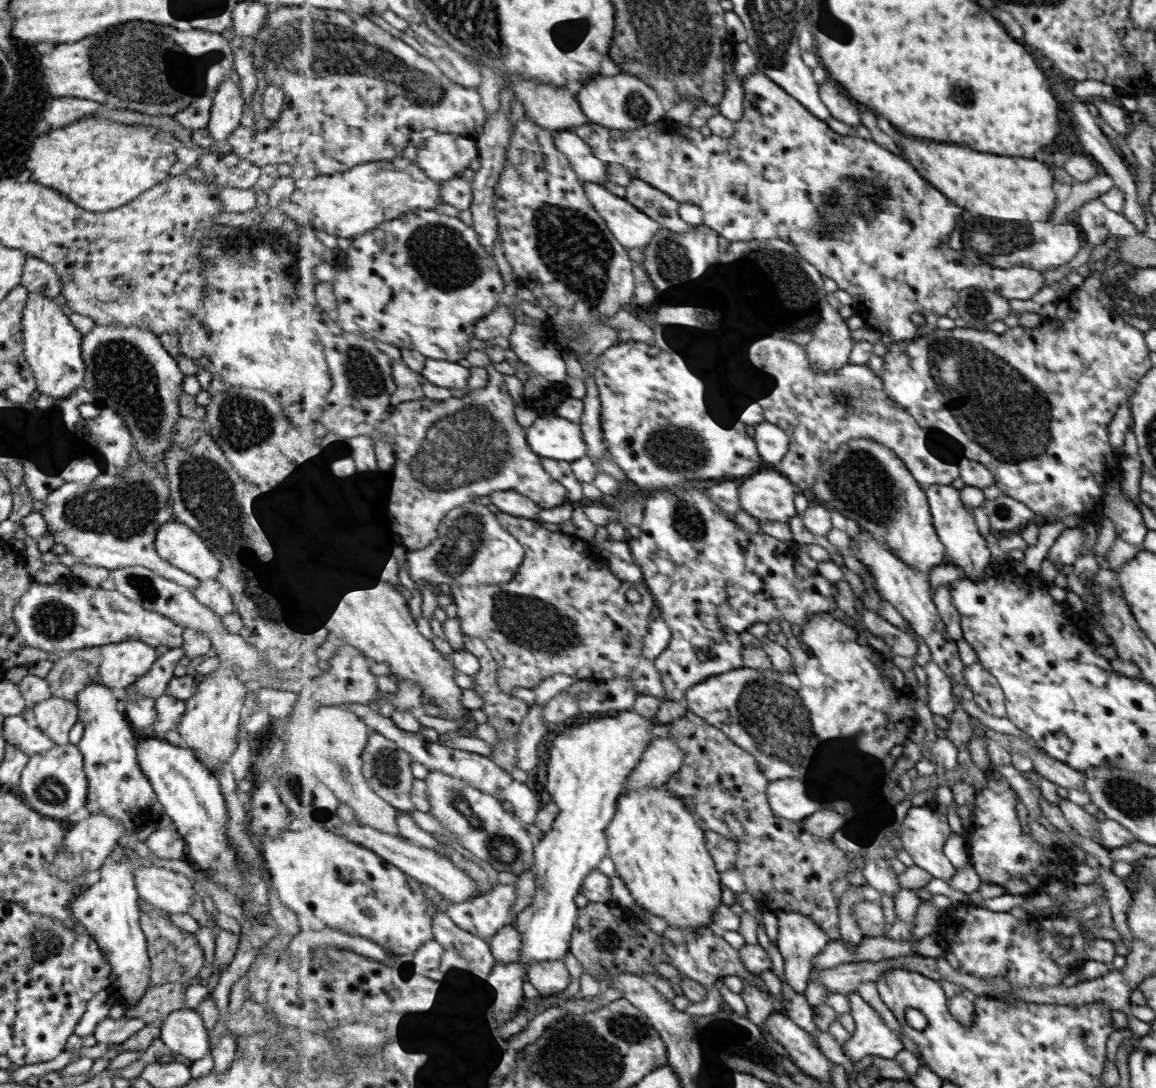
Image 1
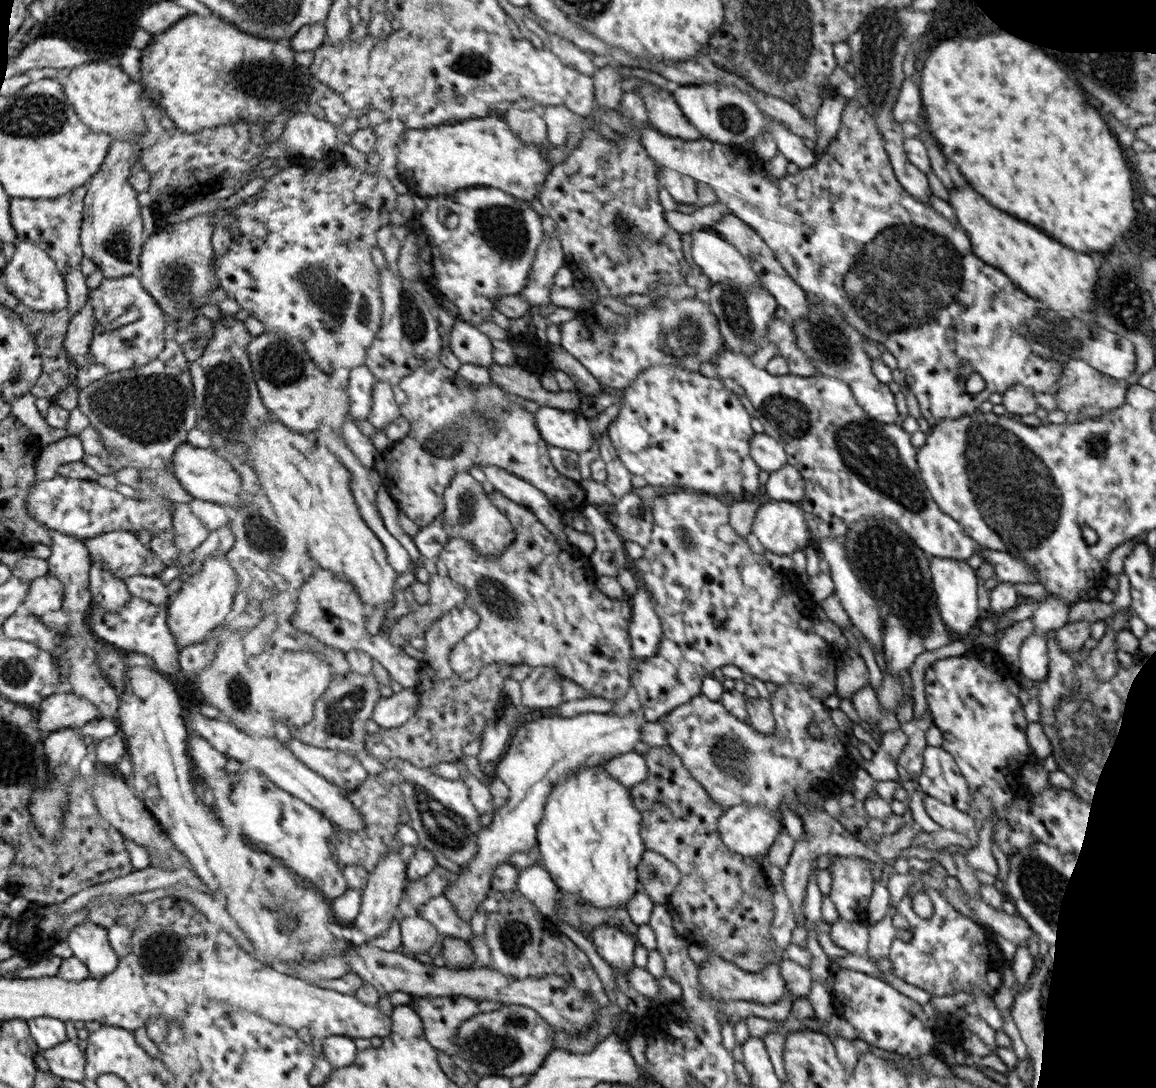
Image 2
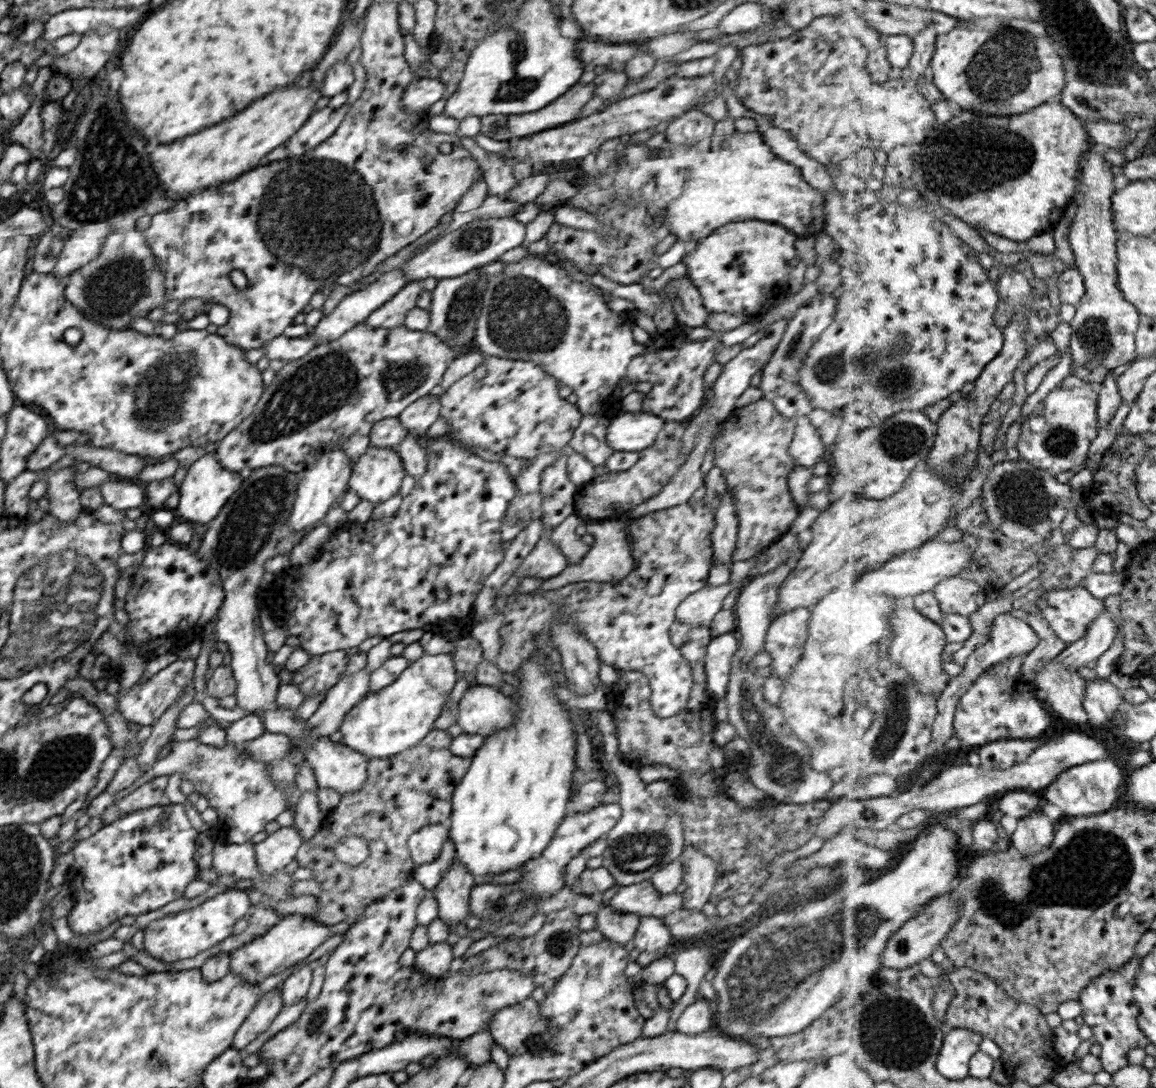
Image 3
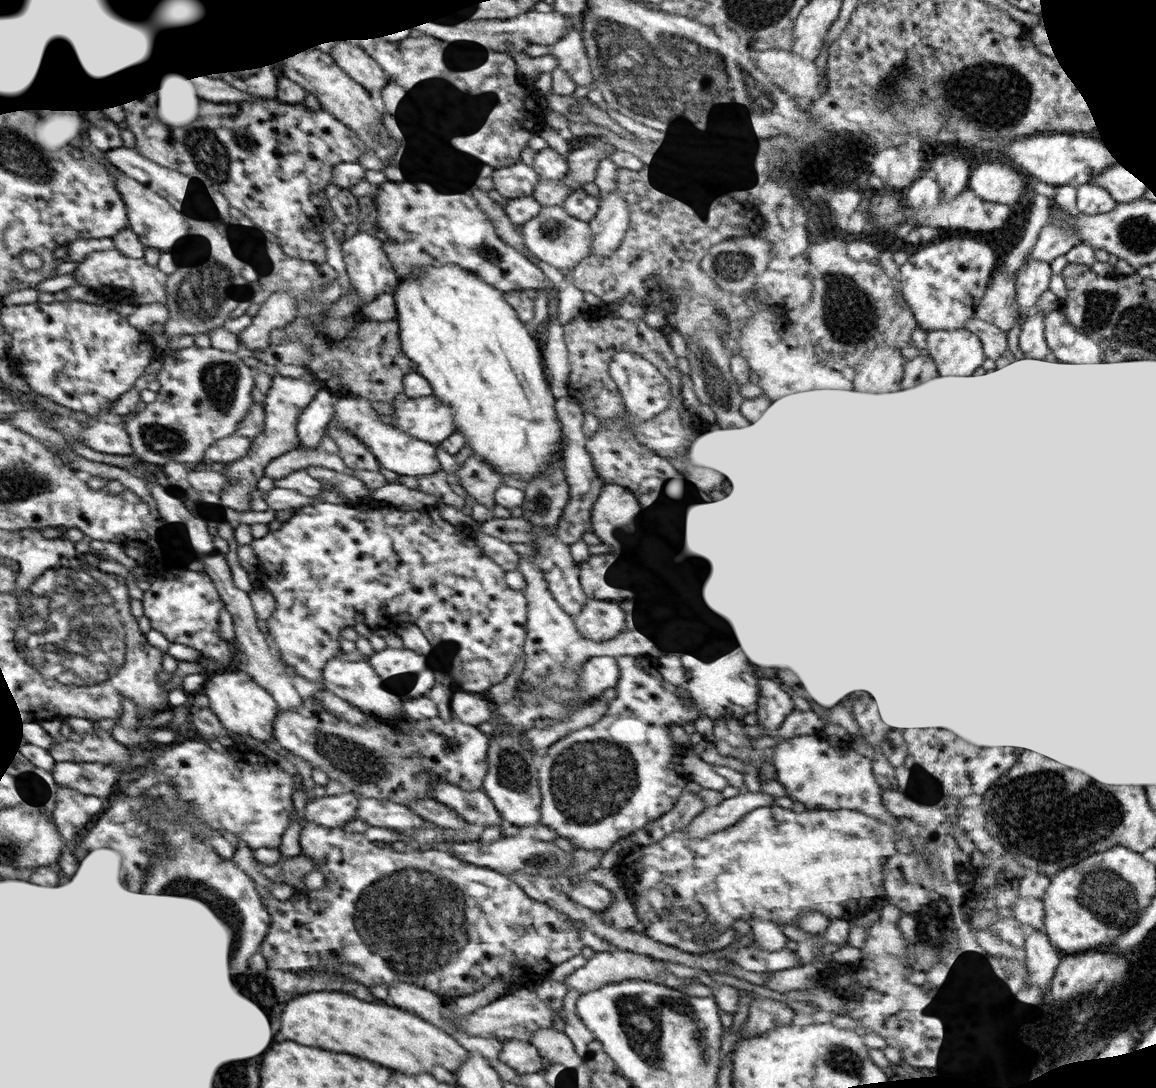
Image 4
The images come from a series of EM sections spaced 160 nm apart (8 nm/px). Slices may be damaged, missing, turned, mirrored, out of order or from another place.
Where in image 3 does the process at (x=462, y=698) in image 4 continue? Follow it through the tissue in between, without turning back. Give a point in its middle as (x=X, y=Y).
(x=417, y=418)

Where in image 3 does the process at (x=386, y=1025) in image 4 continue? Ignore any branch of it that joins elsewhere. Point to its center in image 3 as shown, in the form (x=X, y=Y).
(x=222, y=153)

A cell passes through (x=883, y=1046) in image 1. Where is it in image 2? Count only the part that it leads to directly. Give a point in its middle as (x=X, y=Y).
(x=757, y=1062)

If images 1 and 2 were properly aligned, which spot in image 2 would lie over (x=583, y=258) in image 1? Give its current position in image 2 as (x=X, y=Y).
(x=645, y=266)

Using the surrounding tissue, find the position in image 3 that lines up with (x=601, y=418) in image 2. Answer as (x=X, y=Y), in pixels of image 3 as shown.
(x=582, y=416)

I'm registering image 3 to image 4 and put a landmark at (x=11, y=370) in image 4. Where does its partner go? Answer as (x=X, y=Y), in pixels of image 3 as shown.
(x=74, y=859)

